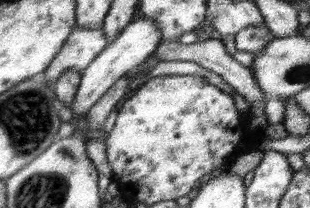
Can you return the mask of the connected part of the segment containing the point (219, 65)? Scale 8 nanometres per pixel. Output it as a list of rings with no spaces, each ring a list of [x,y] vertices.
[[[209,38],[205,41],[195,42],[193,44],[182,44],[178,40],[164,40],[162,44],[158,45],[155,52],[155,57],[160,61],[195,61],[201,67],[217,73],[222,79],[231,86],[236,93],[241,94],[247,103],[250,103],[252,112],[249,116],[249,128],[253,133],[258,129],[263,129],[268,126],[267,118],[265,116],[265,103],[269,97],[263,93],[259,85],[255,83],[253,71],[251,67],[246,67],[240,62],[237,62],[226,50],[221,39]]]

